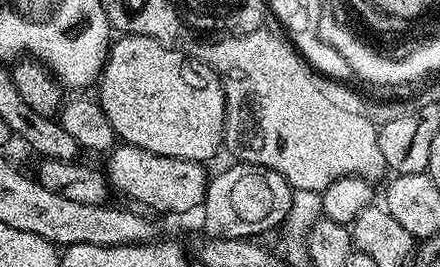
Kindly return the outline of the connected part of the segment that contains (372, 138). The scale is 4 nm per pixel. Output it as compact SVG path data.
M262 28L249 35L225 36L203 54L204 61L221 78L225 93L224 149L234 154L237 162L250 162L271 168L283 176L294 190L322 192L345 175L376 180L387 174L383 152L379 152L378 127L359 116L348 105L336 102L324 90L323 79L298 53L296 45L281 46L281 38L269 28Z

